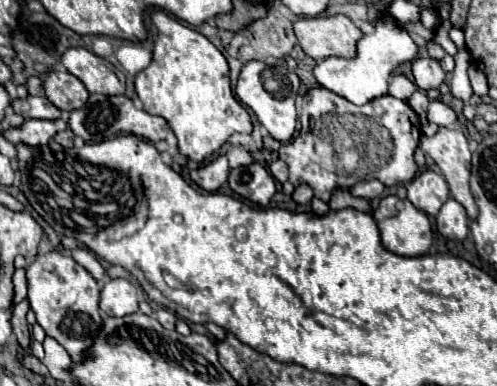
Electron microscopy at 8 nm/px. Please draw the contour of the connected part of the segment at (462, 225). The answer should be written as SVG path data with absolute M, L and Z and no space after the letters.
M450 198L436 216L438 232L450 240L464 240L468 236L468 216L460 202Z

